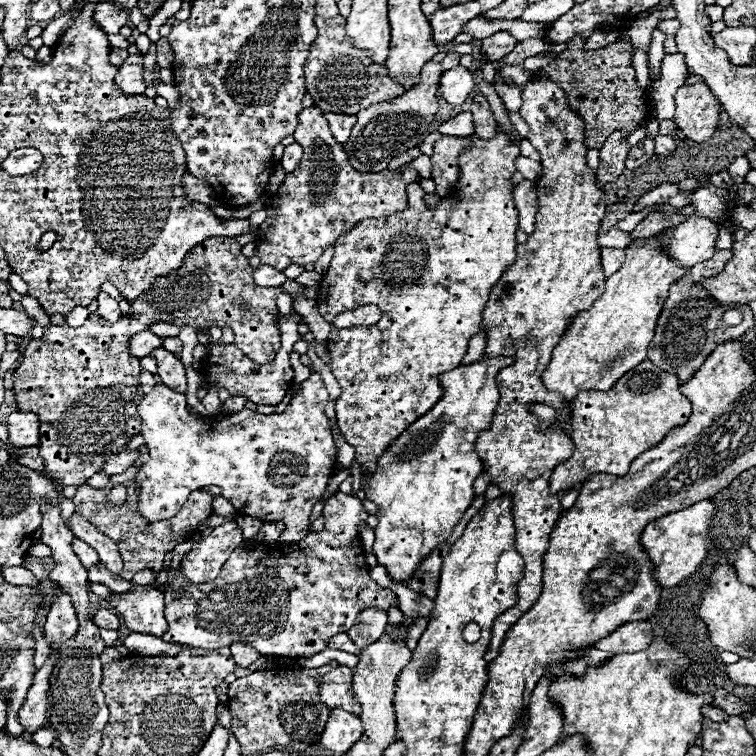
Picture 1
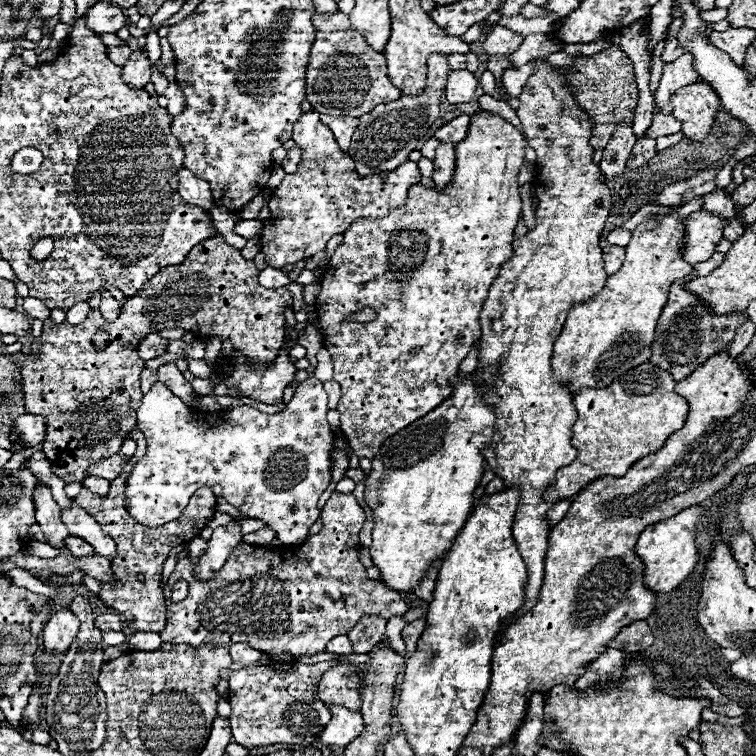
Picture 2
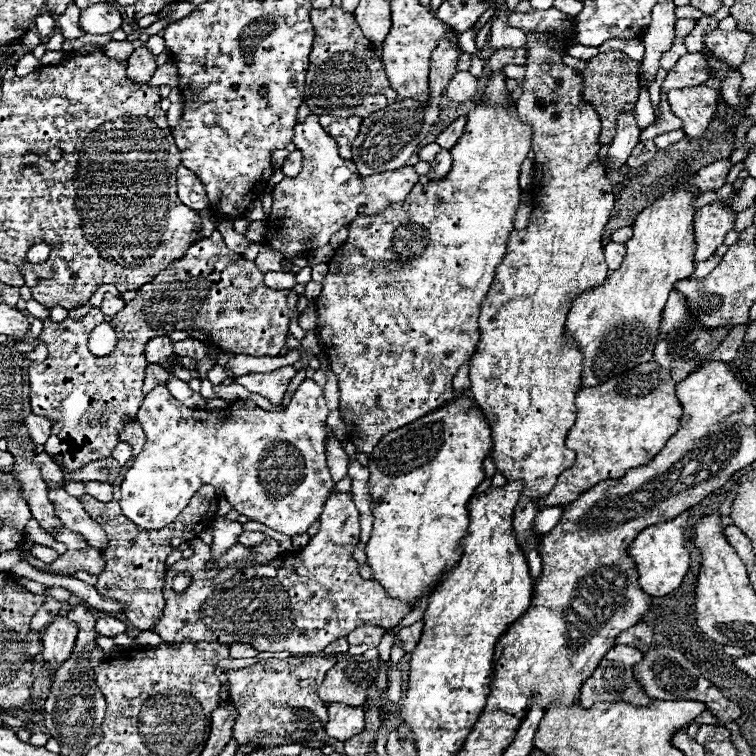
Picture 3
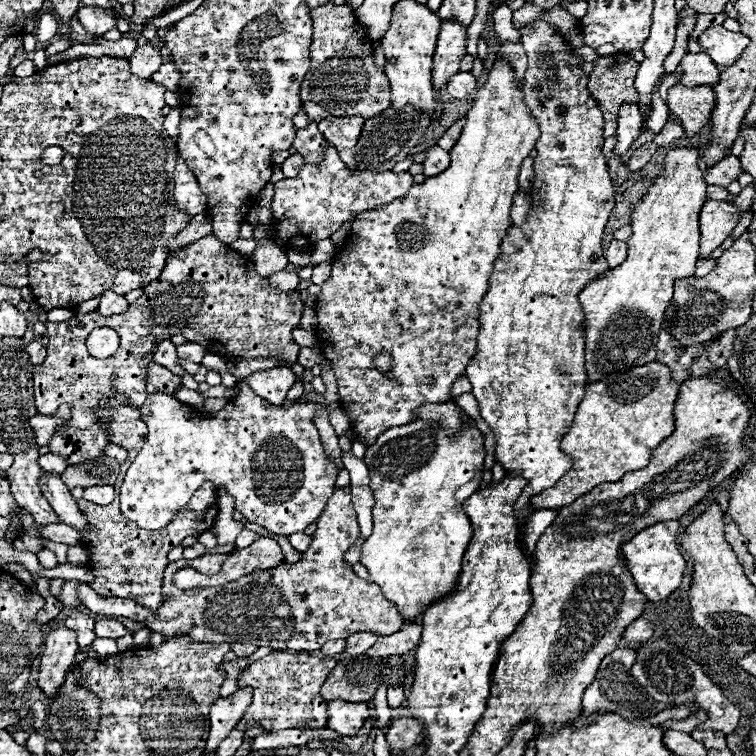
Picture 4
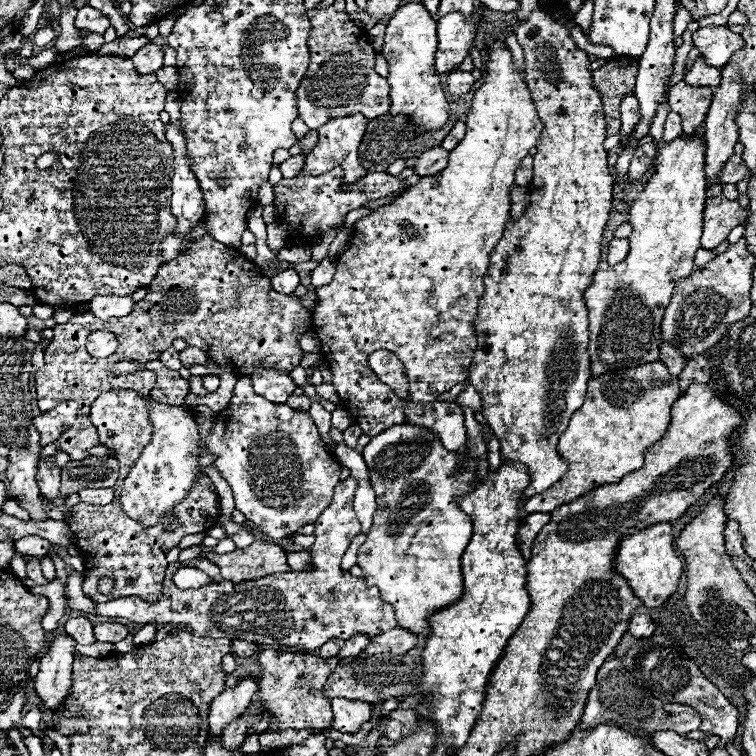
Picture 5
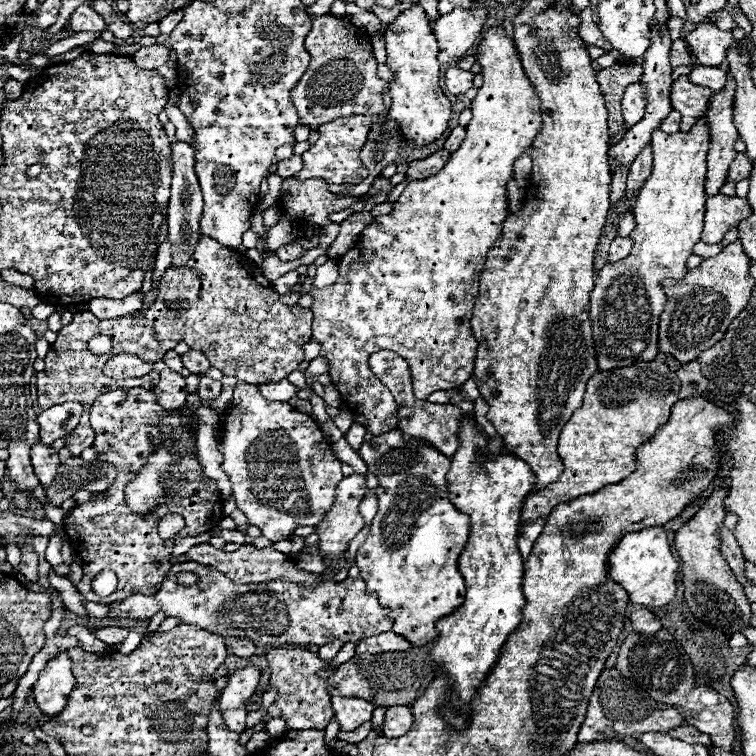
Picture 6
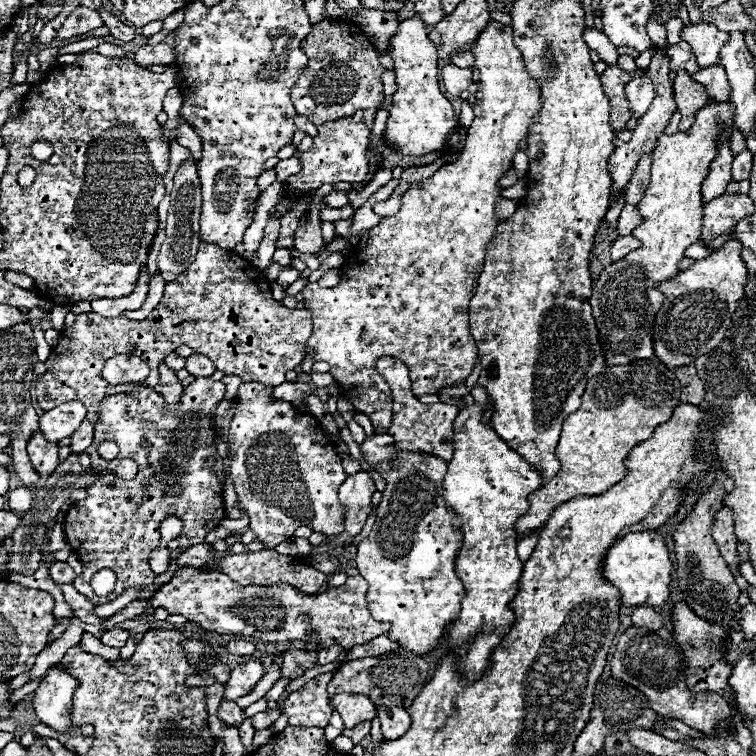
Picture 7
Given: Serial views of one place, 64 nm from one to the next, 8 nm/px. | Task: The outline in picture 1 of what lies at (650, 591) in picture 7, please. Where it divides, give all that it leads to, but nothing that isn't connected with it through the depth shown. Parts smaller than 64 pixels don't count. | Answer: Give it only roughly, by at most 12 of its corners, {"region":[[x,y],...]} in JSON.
{"region":[[714,504],[644,528],[654,580],[672,588],[706,558]]}

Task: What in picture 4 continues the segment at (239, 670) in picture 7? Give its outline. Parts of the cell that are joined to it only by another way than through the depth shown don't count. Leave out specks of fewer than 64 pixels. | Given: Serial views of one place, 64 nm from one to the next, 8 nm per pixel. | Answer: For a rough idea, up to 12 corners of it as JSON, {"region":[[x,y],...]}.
{"region":[[238,688],[210,708],[206,752],[218,748],[248,706],[252,690]]}

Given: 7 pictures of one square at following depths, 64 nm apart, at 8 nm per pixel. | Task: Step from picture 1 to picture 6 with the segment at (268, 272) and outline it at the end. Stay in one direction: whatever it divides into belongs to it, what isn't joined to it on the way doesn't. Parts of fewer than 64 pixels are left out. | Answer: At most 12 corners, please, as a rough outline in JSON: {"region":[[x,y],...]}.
{"region":[[296,270],[286,272],[274,282],[276,290],[290,294],[292,286],[298,282]]}

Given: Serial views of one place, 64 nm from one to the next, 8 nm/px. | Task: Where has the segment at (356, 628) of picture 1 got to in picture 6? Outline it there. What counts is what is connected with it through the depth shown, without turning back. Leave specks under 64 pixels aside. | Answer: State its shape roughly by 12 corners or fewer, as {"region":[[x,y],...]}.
{"region":[[344,644],[338,656],[330,662],[336,669],[354,656],[356,644]]}

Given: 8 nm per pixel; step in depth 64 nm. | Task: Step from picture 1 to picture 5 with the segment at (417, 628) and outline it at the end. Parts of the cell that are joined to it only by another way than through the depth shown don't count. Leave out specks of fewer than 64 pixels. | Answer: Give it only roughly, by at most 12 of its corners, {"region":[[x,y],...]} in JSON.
{"region":[[394,628],[372,636],[368,654],[412,650],[418,638]]}

